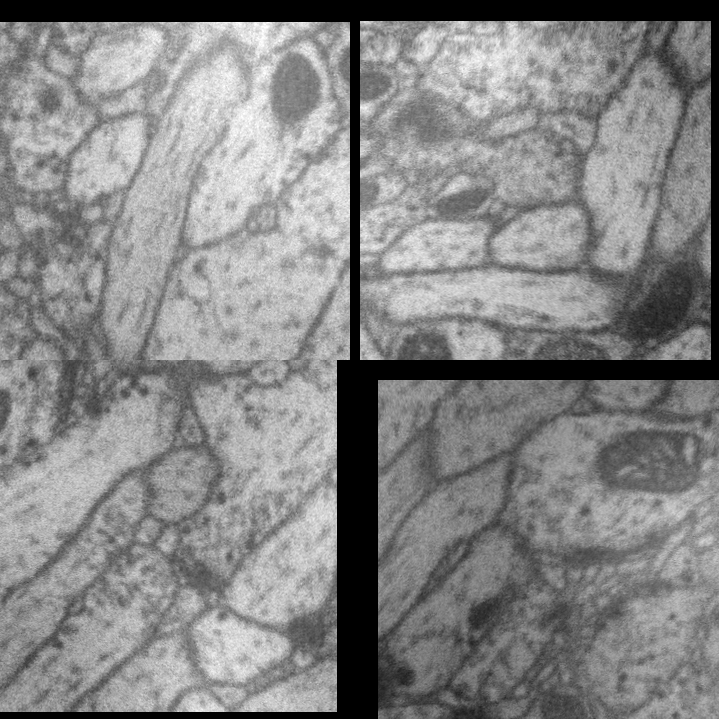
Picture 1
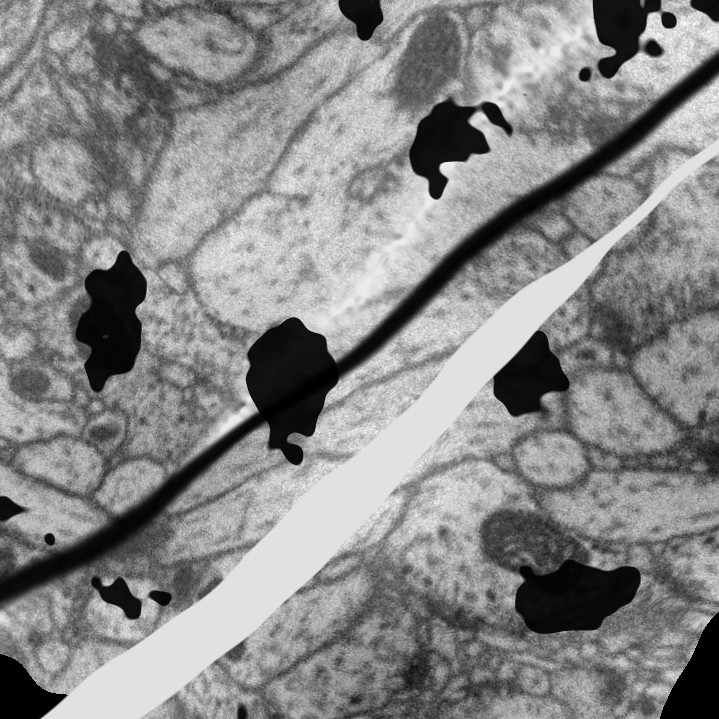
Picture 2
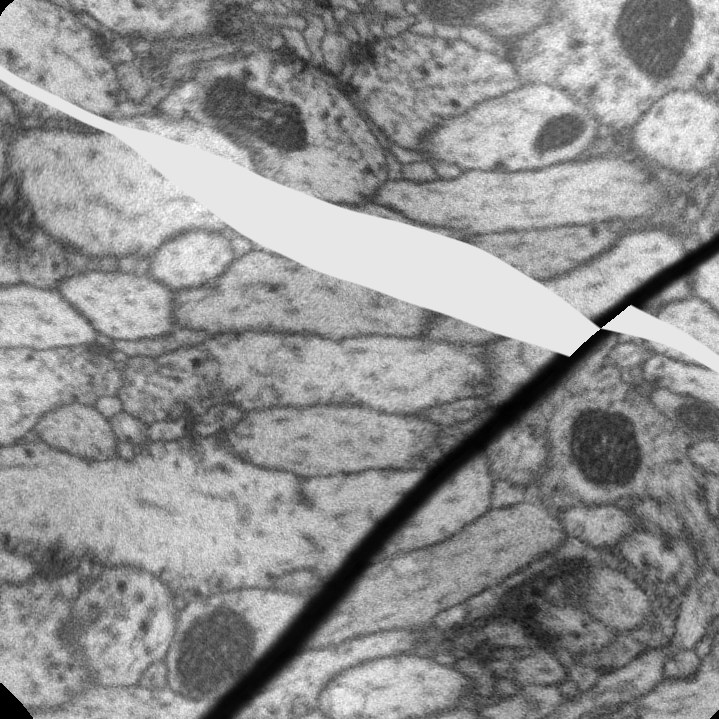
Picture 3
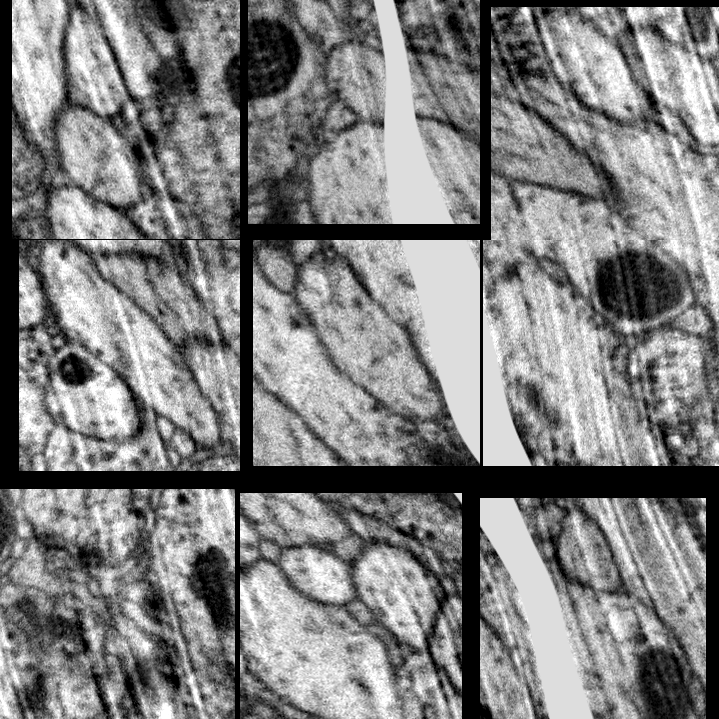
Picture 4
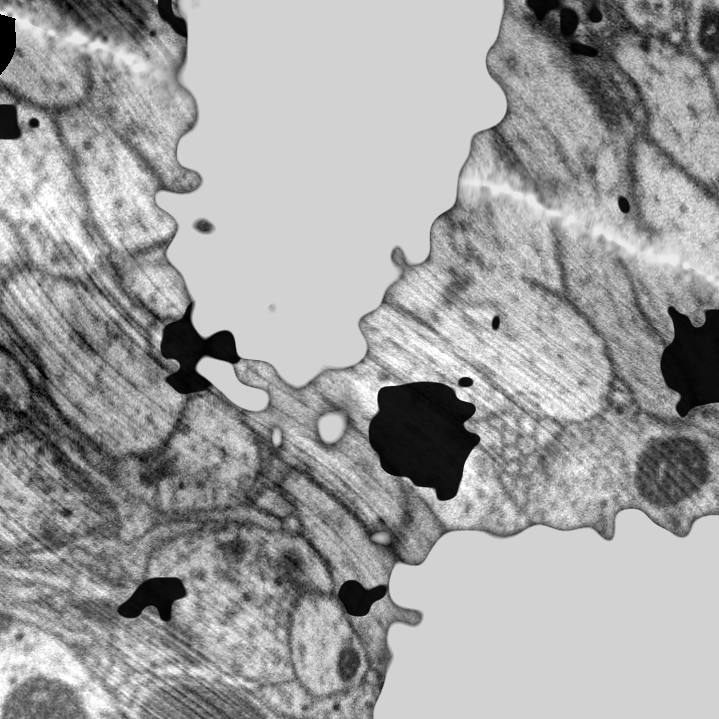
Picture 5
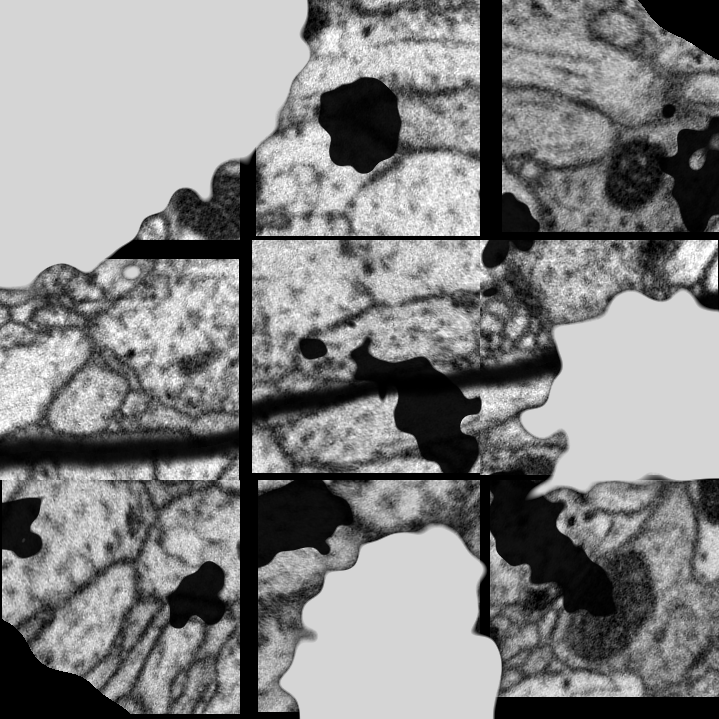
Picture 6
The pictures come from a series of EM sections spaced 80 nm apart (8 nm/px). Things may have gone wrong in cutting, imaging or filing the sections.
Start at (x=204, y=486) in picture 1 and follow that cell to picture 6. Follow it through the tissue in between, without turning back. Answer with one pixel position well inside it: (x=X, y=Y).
(x=88, y=402)

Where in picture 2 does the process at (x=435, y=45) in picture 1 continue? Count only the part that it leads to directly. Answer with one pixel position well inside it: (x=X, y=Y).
(x=108, y=255)

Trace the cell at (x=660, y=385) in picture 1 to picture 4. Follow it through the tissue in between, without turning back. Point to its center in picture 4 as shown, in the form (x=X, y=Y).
(x=318, y=572)

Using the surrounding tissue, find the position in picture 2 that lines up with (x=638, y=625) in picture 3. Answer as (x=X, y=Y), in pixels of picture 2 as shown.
(x=25, y=145)

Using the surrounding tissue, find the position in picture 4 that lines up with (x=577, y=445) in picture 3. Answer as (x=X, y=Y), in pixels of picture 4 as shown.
(x=274, y=85)

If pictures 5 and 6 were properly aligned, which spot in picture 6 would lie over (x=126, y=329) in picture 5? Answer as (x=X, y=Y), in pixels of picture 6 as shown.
(x=199, y=511)

